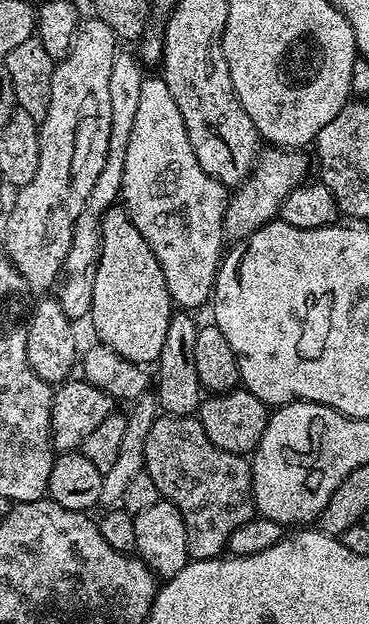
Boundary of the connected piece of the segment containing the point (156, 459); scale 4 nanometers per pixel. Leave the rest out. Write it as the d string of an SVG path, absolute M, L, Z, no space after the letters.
M163 413L152 424L152 432L148 432L148 440L144 444L144 460L144 473L152 476L159 495L172 503L184 520L188 552L193 561L219 557L229 547L232 532L236 532L236 528L240 528L240 524L244 524L249 518L255 517L250 462L243 455L216 448L216 444L208 440L208 432L204 432L197 417L181 418L175 414Z

